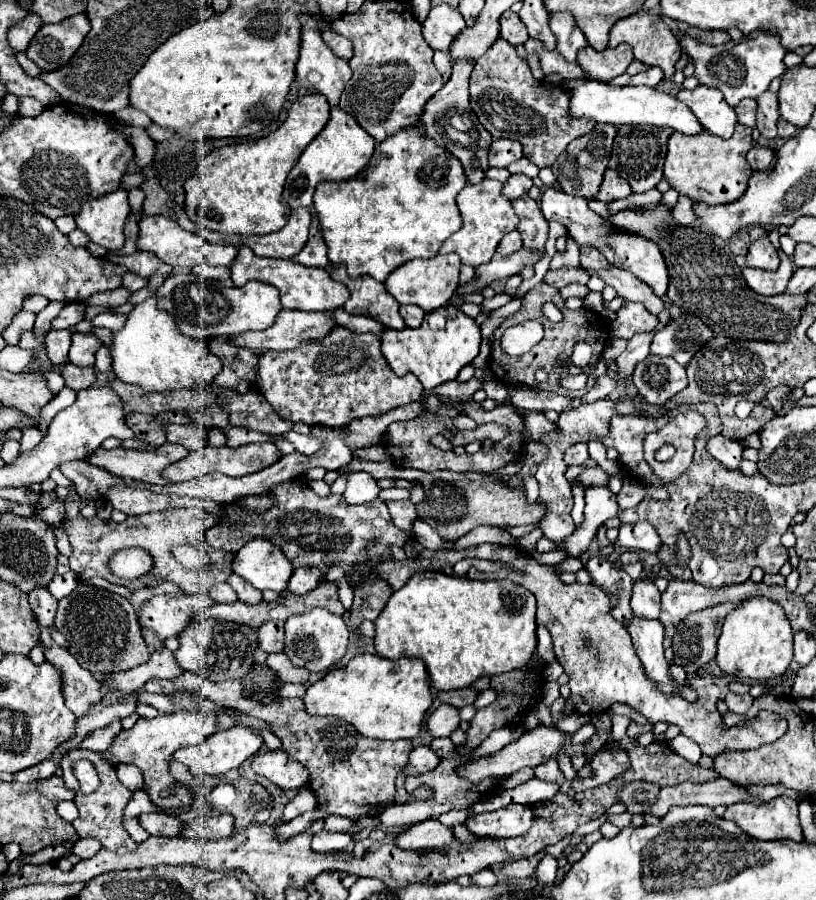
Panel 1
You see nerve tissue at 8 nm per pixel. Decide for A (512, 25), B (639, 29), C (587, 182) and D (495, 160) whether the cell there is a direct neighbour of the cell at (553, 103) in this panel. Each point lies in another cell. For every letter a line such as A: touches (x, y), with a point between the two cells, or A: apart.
A: touches (507, 41)
B: apart
C: touches (570, 142)
D: touches (513, 140)

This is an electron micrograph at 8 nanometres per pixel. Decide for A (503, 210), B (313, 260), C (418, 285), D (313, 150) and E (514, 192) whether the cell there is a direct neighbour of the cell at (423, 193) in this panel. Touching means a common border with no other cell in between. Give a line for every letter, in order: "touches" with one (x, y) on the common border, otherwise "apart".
A: touches (460, 216)
B: touches (321, 235)
C: touches (407, 262)
D: touches (343, 180)
E: apart

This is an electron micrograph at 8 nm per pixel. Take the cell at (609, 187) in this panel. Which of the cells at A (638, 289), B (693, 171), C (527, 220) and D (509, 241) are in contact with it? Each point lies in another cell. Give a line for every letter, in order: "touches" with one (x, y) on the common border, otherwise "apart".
A: apart
B: apart
C: apart
D: apart

